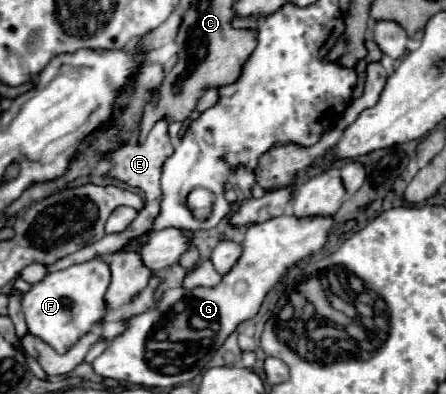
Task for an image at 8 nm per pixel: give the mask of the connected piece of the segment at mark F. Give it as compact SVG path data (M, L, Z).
M99 258L47 274L23 296L23 316L27 320L27 328L57 352L65 352L77 338L87 334L103 318L107 310L103 296L109 282L109 264Z

